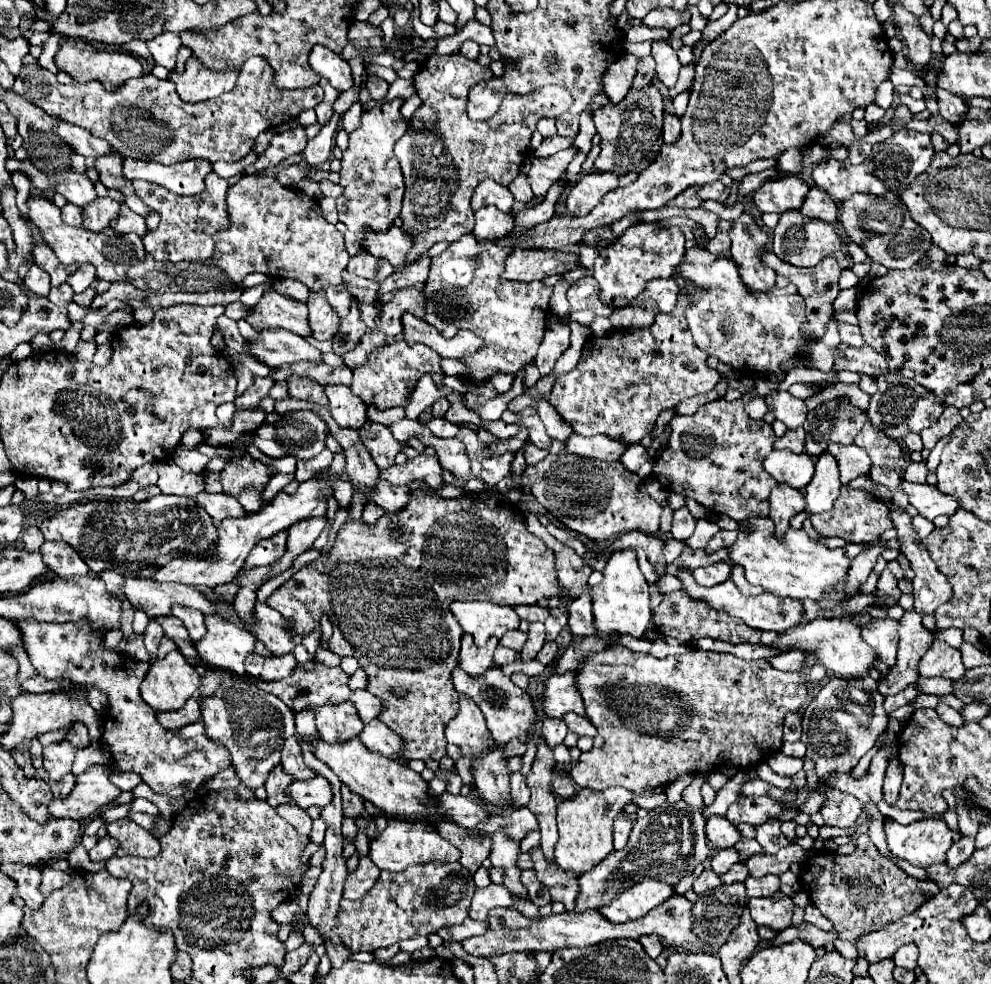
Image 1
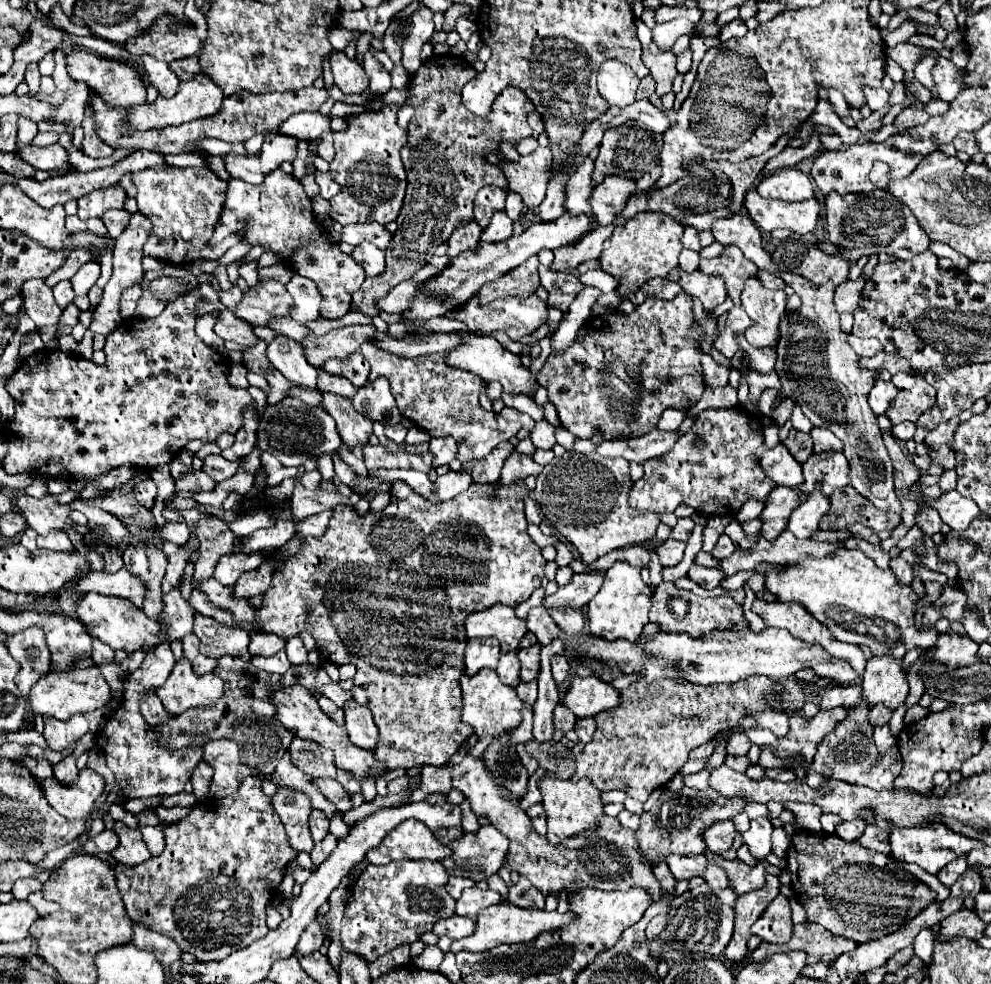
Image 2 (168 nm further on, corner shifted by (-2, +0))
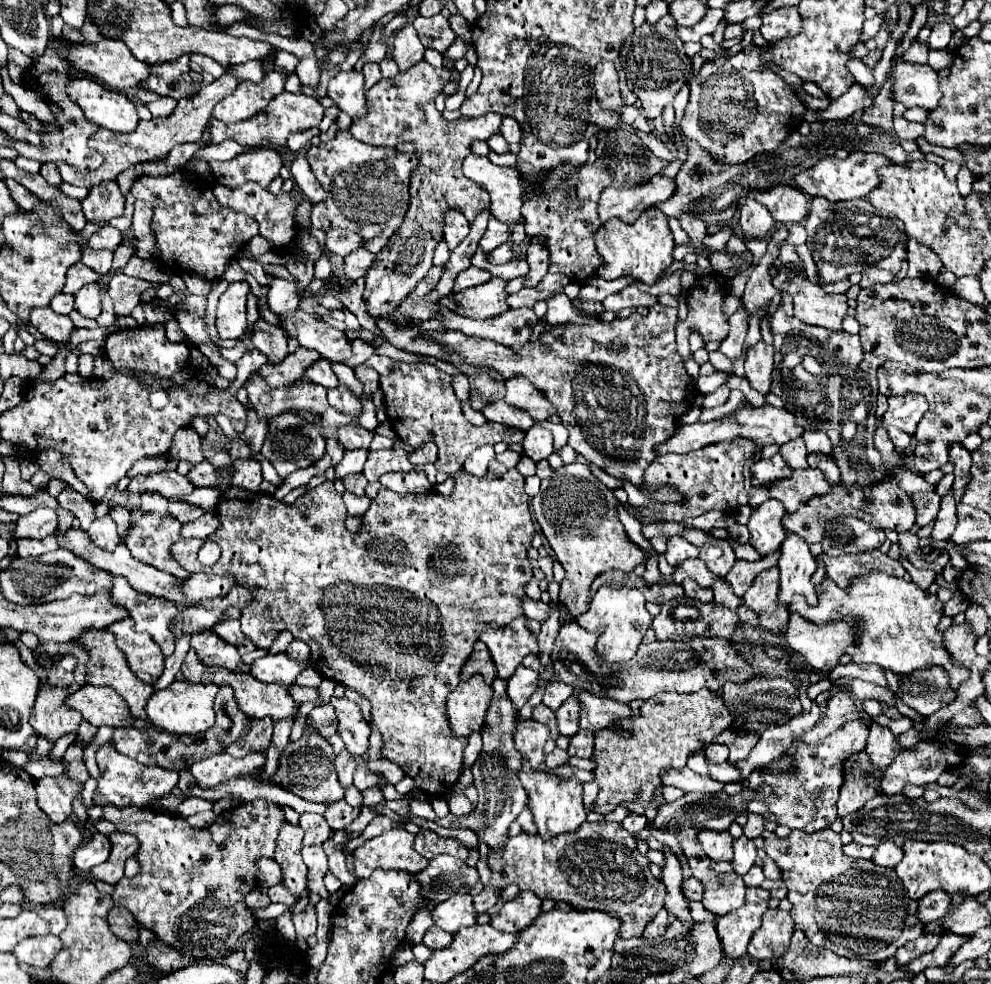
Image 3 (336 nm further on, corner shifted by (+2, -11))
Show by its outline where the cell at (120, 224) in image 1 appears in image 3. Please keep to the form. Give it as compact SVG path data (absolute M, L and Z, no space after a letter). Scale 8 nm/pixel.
M106 225L106 227L102 227L98 233L94 233L90 237L88 245L94 247L94 249L110 249L110 251L114 251L120 245L120 241L122 241L120 231L110 227L110 225Z

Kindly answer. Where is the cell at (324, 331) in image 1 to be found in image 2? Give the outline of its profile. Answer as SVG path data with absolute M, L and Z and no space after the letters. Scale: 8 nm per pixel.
M292 274L290 282L286 284L286 290L294 298L294 316L292 320L300 324L308 324L314 320L320 320L320 306L322 306L322 292L320 288L298 274Z

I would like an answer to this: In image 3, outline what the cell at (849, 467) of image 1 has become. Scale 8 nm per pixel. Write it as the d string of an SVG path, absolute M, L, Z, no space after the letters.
M810 467L794 469L790 479L778 479L764 487L752 487L748 505L756 509L766 499L778 499L784 505L784 509L790 513L796 511L802 503L806 503L806 499L814 495L824 495L826 491L830 491L830 487L832 485L824 479L820 471L814 471Z

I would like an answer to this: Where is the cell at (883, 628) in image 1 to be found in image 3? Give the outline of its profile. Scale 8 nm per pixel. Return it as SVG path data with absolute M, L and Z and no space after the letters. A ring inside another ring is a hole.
M878 571L874 575L864 575L862 579L854 579L848 591L834 585L834 581L824 579L816 587L816 593L818 593L816 607L810 607L806 599L802 599L800 595L790 605L790 613L800 613L804 619L810 619L818 625L838 619L850 623L862 639L860 645L854 645L850 647L850 651L846 651L848 655L852 655L854 663L876 663L898 675L908 675L916 669L942 667L948 673L948 685L954 691L958 691L960 683L970 677L968 667L960 667L952 661L950 653L944 647L944 637L938 631L940 617L944 615L942 601L930 591L920 589L916 583L892 575L882 575ZM836 607L846 607L850 611L850 617L840 617L836 613Z

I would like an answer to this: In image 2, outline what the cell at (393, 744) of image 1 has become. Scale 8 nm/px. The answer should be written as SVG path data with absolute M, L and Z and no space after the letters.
M356 702L346 704L346 730L350 732L350 740L366 750L374 750L378 746L378 726L372 720L372 712L366 706Z

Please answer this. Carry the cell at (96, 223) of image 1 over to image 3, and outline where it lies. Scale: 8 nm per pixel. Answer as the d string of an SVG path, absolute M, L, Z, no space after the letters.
M116 181L94 185L82 201L82 211L88 221L110 221L124 213L124 195Z

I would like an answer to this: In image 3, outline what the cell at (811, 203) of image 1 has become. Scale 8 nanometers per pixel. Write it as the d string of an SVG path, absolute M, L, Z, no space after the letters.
M746 199L746 203L740 207L740 227L748 237L764 239L772 233L774 225L772 215L758 201Z

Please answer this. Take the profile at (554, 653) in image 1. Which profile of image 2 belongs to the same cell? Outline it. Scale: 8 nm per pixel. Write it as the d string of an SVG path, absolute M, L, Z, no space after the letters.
M556 654L556 656L552 656L552 660L550 660L550 662L552 662L552 676L554 676L556 684L564 682L564 680L568 678L568 674L570 674L570 664L568 664L566 656Z

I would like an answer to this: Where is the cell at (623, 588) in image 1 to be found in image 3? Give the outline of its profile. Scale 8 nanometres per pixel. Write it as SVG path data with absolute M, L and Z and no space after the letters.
M600 587L590 603L590 609L584 615L580 615L576 621L586 631L598 635L596 653L600 657L604 657L606 661L630 661L636 655L638 645L642 643L642 639L652 623L652 617L646 611L644 603L646 603L646 599L640 589Z

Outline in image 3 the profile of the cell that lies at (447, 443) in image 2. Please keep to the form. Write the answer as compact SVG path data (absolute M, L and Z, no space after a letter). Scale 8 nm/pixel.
M424 443L420 449L410 453L410 461L414 465L418 463L434 463L438 459L438 449L434 447L434 443Z

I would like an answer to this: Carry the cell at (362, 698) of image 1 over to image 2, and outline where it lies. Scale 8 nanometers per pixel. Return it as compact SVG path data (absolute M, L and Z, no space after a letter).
M328 684L326 688L322 688L322 694L324 694L324 696L328 696L328 698L330 698L336 706L340 706L340 708L344 708L344 704L346 704L346 702L354 700L352 692L342 690L342 688L340 688L340 684Z

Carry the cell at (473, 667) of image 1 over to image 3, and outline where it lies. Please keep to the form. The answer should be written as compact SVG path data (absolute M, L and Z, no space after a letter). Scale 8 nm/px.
M482 641L474 643L474 651L470 653L468 661L462 665L462 679L468 679L472 675L482 675L484 681L490 685L494 681L494 663L490 659L490 653L486 651L486 645Z

